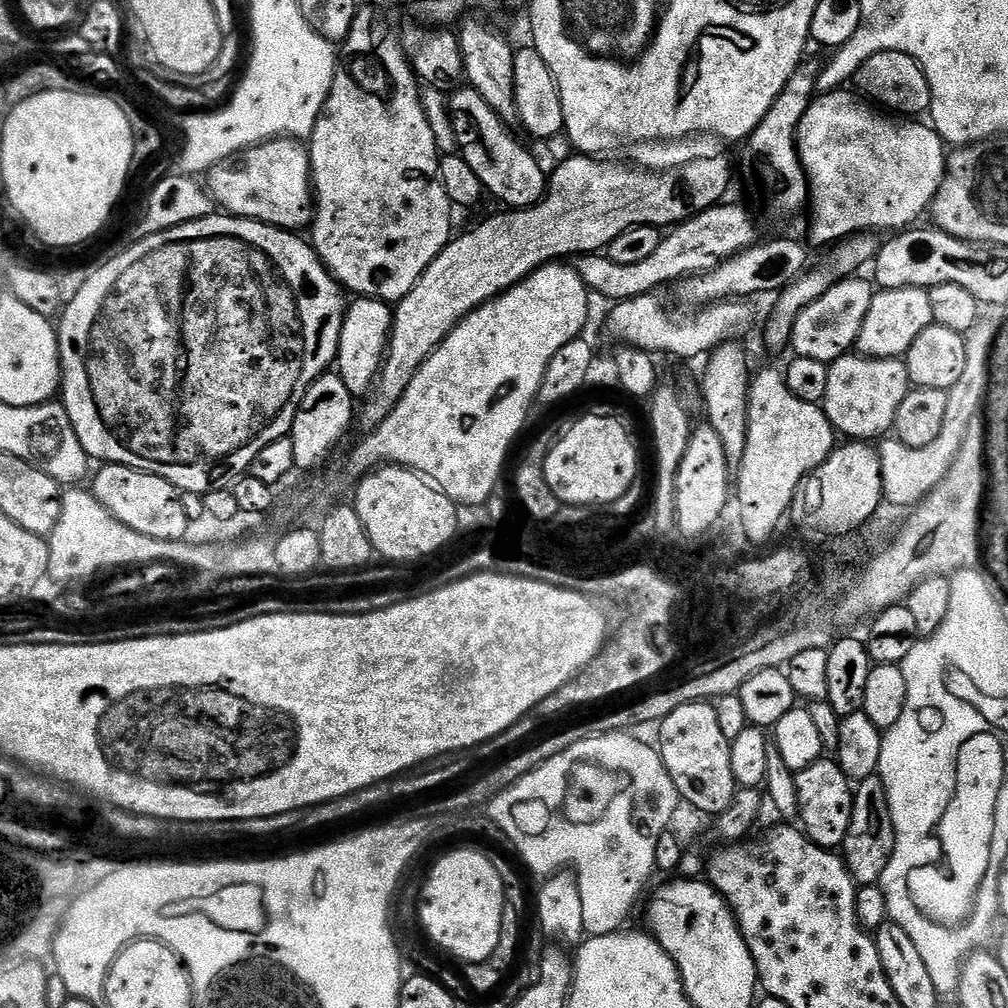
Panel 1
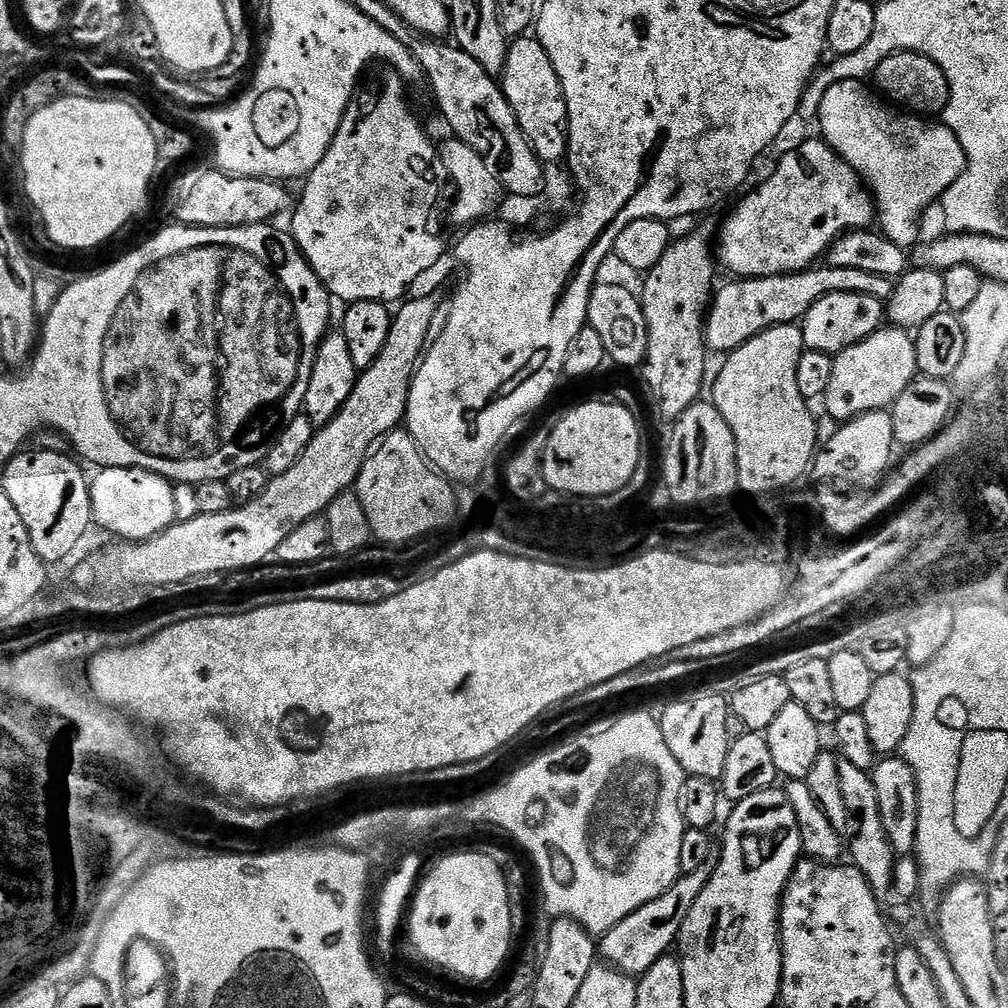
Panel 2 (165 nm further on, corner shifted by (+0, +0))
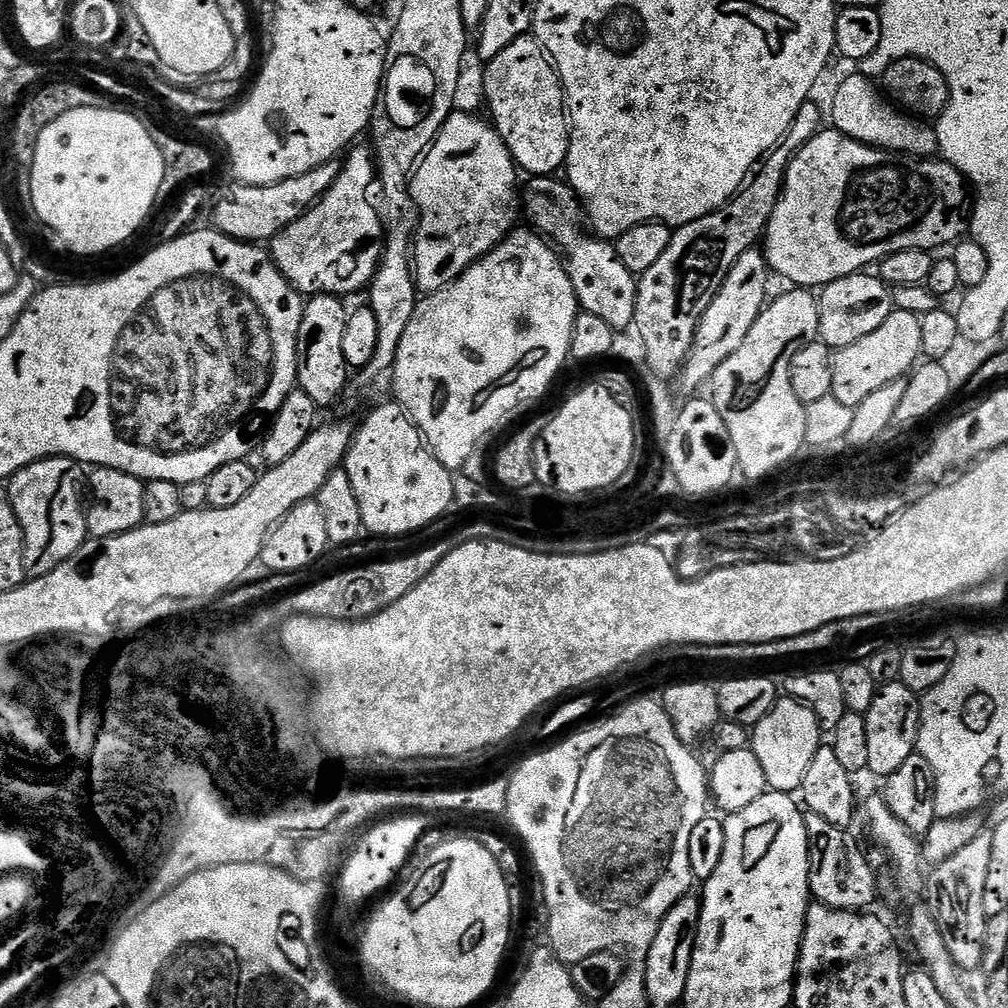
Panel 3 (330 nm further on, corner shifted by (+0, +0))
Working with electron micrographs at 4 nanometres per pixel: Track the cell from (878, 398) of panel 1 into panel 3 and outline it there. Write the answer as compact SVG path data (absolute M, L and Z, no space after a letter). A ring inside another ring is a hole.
M894 310L878 330L866 334L866 338L858 338L858 342L850 342L850 346L833 351L834 386L832 395L838 402L858 407L861 402L874 394L874 390L882 390L895 380L905 379L917 367L922 356L922 326L920 317L914 314Z

